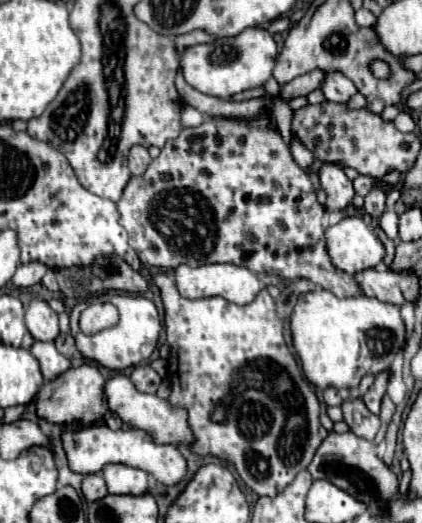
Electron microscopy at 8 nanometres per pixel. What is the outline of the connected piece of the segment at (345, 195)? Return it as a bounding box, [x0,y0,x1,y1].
[319,163,355,211]

